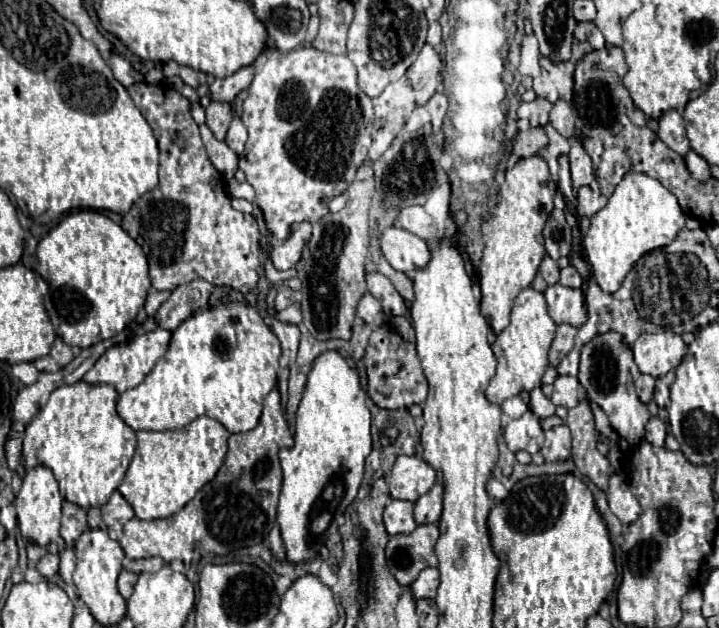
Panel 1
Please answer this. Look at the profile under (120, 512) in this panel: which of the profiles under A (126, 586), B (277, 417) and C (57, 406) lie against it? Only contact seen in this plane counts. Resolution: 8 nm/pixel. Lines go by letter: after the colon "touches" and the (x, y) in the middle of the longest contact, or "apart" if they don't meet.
A: apart
B: touches (124, 525)
C: touches (108, 498)

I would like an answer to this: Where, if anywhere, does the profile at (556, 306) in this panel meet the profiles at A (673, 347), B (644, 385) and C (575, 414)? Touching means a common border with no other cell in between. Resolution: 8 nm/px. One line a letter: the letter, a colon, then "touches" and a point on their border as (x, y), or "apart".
A: apart
B: apart
C: apart

